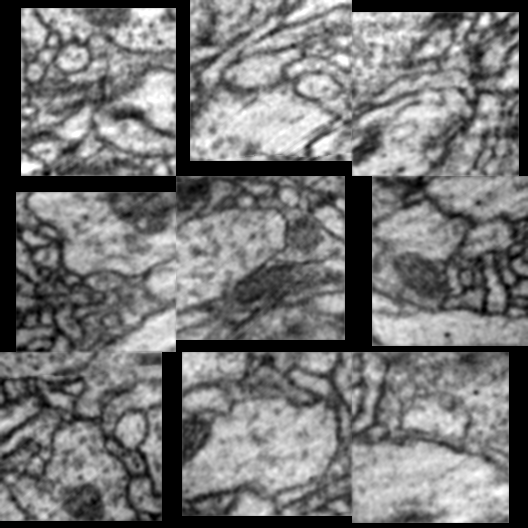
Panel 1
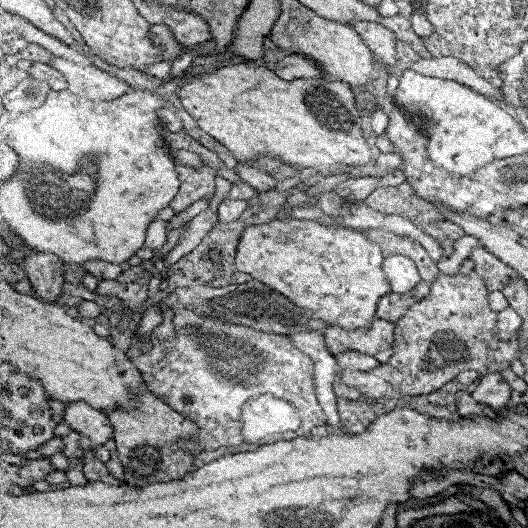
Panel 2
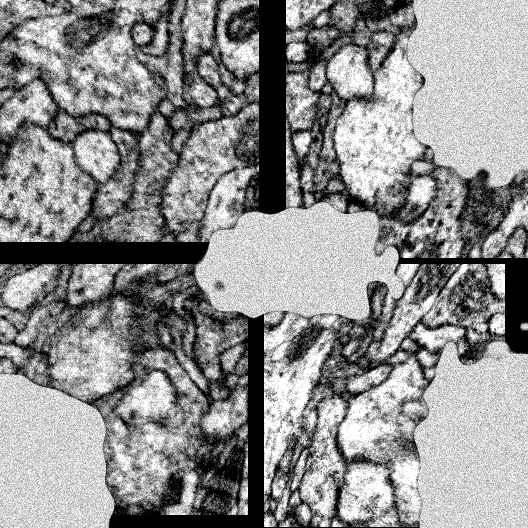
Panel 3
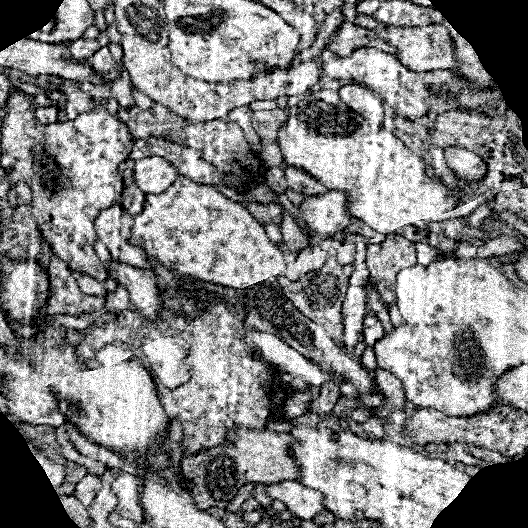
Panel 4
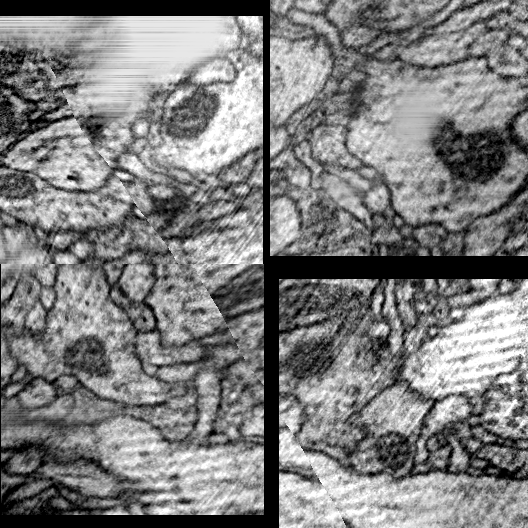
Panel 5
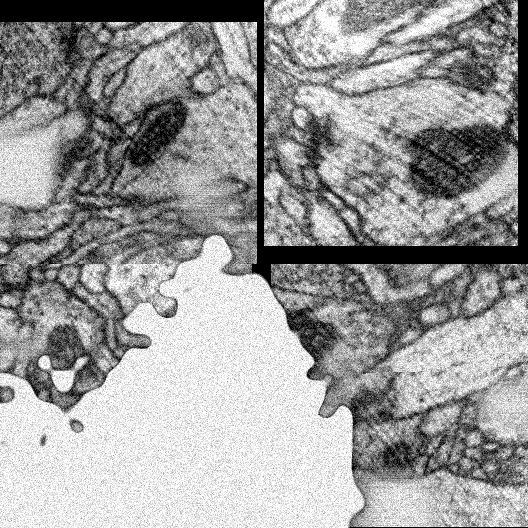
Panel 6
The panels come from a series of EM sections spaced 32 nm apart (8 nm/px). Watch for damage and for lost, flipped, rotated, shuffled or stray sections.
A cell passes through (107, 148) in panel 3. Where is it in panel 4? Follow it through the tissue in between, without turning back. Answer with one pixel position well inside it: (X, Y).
(153, 175)

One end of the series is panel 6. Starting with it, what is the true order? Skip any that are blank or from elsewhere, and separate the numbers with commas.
6, 2, 5, 1, 4, 3

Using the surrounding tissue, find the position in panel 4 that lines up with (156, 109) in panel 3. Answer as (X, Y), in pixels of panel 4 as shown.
(114, 112)

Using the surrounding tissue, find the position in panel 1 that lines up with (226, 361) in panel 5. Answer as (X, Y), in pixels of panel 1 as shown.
(230, 325)

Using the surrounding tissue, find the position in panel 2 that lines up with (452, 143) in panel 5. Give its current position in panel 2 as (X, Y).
(81, 180)

